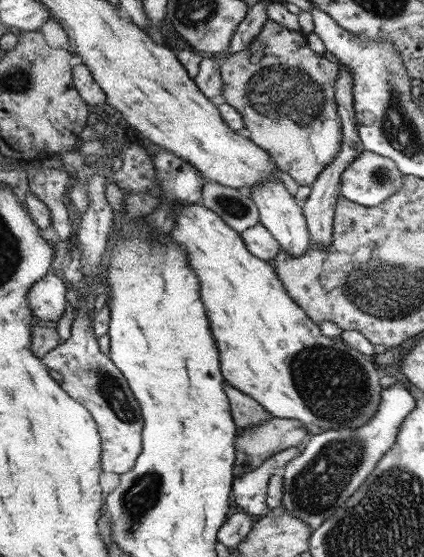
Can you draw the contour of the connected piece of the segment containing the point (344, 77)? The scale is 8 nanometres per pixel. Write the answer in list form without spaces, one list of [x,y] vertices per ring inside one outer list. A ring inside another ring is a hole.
[[[340,66],[339,78],[337,83],[337,104],[338,113],[342,118],[342,150],[333,163],[323,170],[316,183],[311,185],[311,193],[305,203],[301,205],[305,213],[306,225],[310,231],[310,239],[318,247],[328,247],[332,243],[334,227],[334,208],[337,199],[341,196],[341,174],[346,168],[364,151],[363,142],[358,135],[358,123],[353,108],[353,76],[345,66]]]

